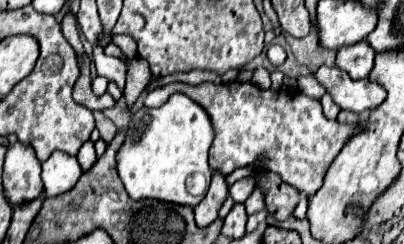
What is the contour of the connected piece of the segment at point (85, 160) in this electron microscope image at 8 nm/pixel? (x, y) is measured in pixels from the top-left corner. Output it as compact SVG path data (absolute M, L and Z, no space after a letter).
M86 142L80 152L78 152L78 162L82 166L82 172L88 172L88 168L92 168L92 164L96 162L96 152L94 152L94 144L92 142Z

